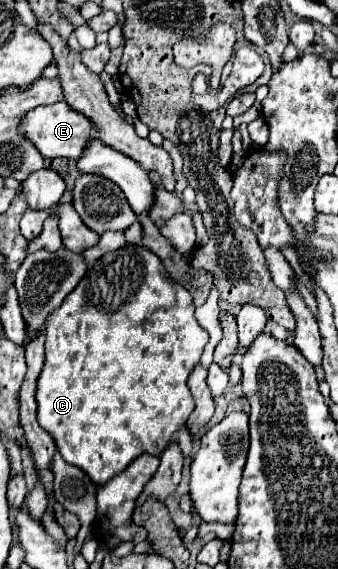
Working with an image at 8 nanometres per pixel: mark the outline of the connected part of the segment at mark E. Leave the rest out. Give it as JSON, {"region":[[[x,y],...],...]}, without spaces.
{"region":[[[65,101],[53,103],[53,105],[41,105],[33,111],[29,111],[21,123],[21,131],[35,147],[41,151],[43,157],[65,157],[65,159],[79,159],[83,155],[83,149],[93,139],[93,123],[79,111],[71,109]]]}

